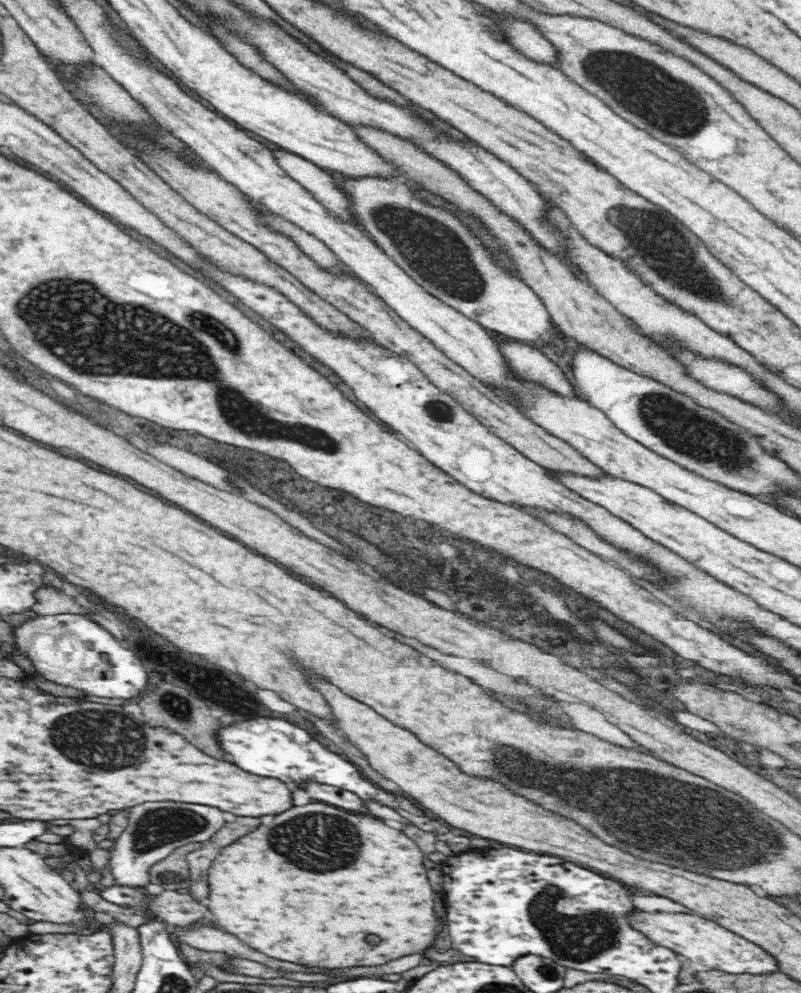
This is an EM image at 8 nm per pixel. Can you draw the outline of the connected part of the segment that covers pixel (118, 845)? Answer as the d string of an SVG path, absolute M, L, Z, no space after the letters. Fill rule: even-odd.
M161 800L137 804L128 812L127 827L115 840L110 852L109 868L116 886L147 888L153 879L149 873L153 864L166 858L174 849L193 842L203 843L222 828L224 811L203 804L176 803Z

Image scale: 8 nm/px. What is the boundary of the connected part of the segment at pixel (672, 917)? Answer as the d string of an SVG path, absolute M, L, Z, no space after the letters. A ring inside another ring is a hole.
M638 910L628 920L630 922L627 924L636 928L639 934L644 934L651 943L668 948L676 954L682 954L692 962L702 962L713 971L730 972L732 975L778 972L778 968L774 968L774 960L770 960L770 956L766 956L762 948L750 944L748 940L742 940L735 932L700 915L666 912L648 914Z

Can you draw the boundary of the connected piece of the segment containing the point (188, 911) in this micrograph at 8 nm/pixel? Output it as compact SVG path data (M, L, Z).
M164 890L153 896L149 910L170 927L178 928L202 921L207 906L205 902L196 903L196 900L192 900L191 896L184 892Z

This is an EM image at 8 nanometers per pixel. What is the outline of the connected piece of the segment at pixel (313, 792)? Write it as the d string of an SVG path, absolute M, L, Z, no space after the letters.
M302 781L295 786L307 792L316 801L322 801L340 809L348 810L348 812L358 812L358 810L366 812L367 810L364 808L365 801L358 798L357 794L342 790L342 788L338 788L337 786L320 784L316 781Z

